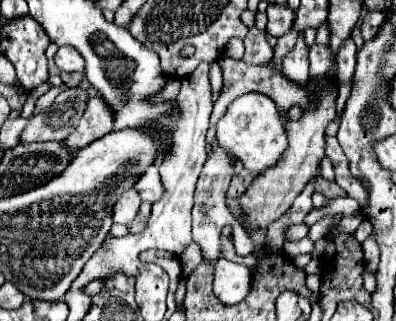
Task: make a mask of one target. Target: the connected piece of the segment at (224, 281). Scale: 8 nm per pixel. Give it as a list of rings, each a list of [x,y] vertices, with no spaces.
[[[227,259],[217,261],[213,291],[225,305],[239,303],[241,299],[245,299],[249,289],[251,289],[251,269],[249,267],[231,263]]]

